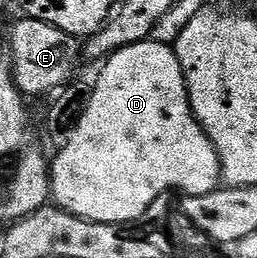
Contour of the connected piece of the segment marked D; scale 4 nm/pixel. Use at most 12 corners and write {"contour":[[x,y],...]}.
{"contour":[[172,46],[104,60],[51,199],[135,221],[218,190]]}

